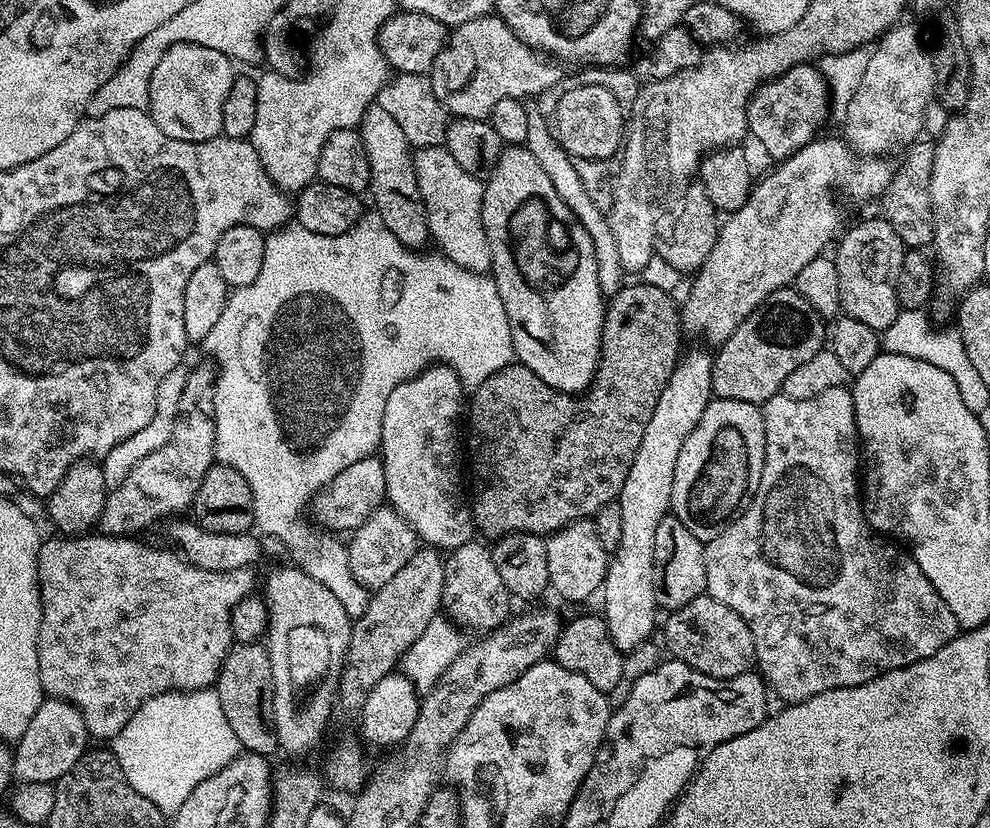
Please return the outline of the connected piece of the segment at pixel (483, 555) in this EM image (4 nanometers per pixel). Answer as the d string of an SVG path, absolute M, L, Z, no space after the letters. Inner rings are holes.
M473 538L467 540L462 546L451 549L447 553L444 562L444 589L442 590L443 611L446 613L447 619L461 629L469 630L473 628L476 634L487 634L503 625L509 619L508 603L510 597L506 590L506 582L502 582L502 574L498 574L498 566L492 557L491 547L487 543L481 542L479 539Z

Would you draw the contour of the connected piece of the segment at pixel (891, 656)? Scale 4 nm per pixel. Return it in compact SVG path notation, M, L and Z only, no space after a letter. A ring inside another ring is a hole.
M847 387L835 388L834 390L825 390L823 394L818 394L815 398L790 398L783 394L771 396L765 404L762 405L764 413L764 433L766 434L766 442L764 443L764 465L762 466L762 478L758 482L758 490L754 494L754 498L749 502L748 509L731 524L729 528L722 534L718 534L718 538L707 541L704 544L704 561L706 562L706 589L707 595L713 596L718 602L722 602L722 606L730 606L730 610L734 610L734 614L738 614L742 618L742 622L746 622L746 626L750 626L750 634L754 638L754 650L756 651L756 664L758 665L759 675L764 677L765 685L773 693L776 692L788 704L798 704L806 698L814 698L814 694L822 694L826 690L834 690L835 688L845 688L846 686L858 686L862 682L870 682L874 678L878 678L884 672L890 670L898 670L902 666L910 666L919 660L930 658L934 654L938 654L938 650L942 650L942 646L946 646L946 642L950 642L958 635L958 625L954 614L950 614L950 606L946 606L946 602L942 602L942 598L934 590L934 586L930 586L930 578L926 578L926 574L922 574L922 566L918 566L918 562L903 547L895 548L891 539L885 538L881 533L875 532L868 524L868 519L864 517L864 506L862 503L862 484L858 479L858 473L862 468L862 452L861 438L856 433L856 415L854 414L854 398L851 391Z

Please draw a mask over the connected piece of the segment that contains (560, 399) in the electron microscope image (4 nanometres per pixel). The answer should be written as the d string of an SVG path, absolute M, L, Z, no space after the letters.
M643 282L625 283L616 291L616 295L607 301L604 310L604 325L600 339L600 361L596 367L596 378L588 385L583 394L569 394L554 390L550 386L546 386L546 382L542 382L542 378L535 376L528 367L519 362L504 365L502 370L490 374L490 378L486 378L486 382L482 382L474 389L471 393L472 405L469 408L467 405L466 408L468 452L472 455L473 492L472 500L470 496L470 511L475 531L481 537L499 538L515 532L529 532L535 536L547 538L552 533L565 528L567 524L572 524L575 520L592 518L600 507L606 506L619 497L622 486L626 482L626 474L634 462L634 454L638 450L638 446L642 446L642 434L646 434L646 422L650 422L650 418L654 414L654 406L658 406L658 394L662 394L670 374L676 369L676 361L682 355L680 313L677 301L675 304L672 299L673 297L669 293L658 290L658 286L650 286Z

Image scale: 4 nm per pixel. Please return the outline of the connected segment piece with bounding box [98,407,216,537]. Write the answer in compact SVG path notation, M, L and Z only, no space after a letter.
M185 407L176 417L176 424L172 427L168 441L156 452L151 452L149 456L139 460L130 470L130 474L126 474L124 481L109 491L100 515L99 531L110 536L131 537L133 534L140 534L136 532L146 531L151 524L156 524L159 520L167 521L169 518L176 518L187 513L198 494L198 486L202 486L202 478L206 478L206 470L210 470L210 466L215 460L215 421L205 409L203 412L200 408Z

